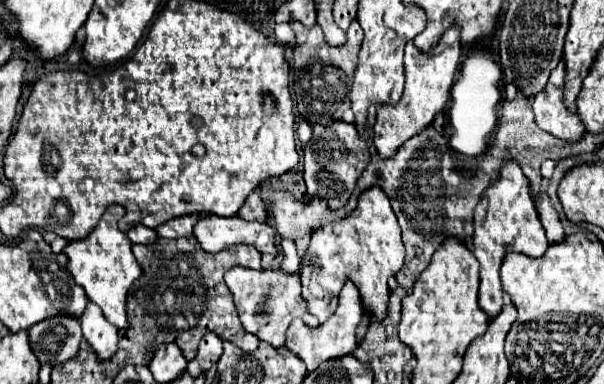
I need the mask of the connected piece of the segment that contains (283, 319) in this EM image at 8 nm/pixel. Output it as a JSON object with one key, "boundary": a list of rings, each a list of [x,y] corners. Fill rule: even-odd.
{"boundary":[[[238,265],[238,267],[228,269],[224,279],[226,279],[228,289],[234,295],[236,311],[240,315],[240,321],[242,321],[244,329],[250,331],[250,333],[256,333],[256,337],[260,341],[266,341],[266,343],[270,343],[274,347],[282,347],[284,341],[286,341],[286,329],[292,323],[292,319],[296,319],[296,317],[302,317],[312,327],[318,325],[318,319],[308,313],[302,293],[298,293],[298,295],[294,293],[294,299],[292,299],[292,287],[290,287],[290,291],[286,287],[288,279],[294,281],[294,283],[300,283],[300,275],[298,273],[284,273],[284,271],[276,271],[276,269],[250,269],[250,267],[240,267]],[[246,279],[252,279],[250,287],[246,285],[246,289],[240,295],[240,283],[246,283]],[[284,281],[286,281],[286,285],[284,285]],[[248,289],[252,291],[250,295],[254,295],[254,297],[260,295],[260,297],[254,299],[254,301],[248,301],[246,299],[248,297]]]}

